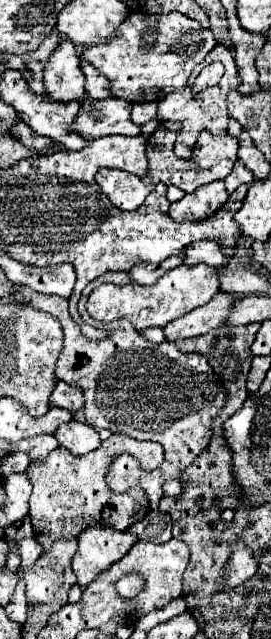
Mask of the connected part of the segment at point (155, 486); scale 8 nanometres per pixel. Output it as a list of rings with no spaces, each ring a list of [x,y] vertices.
[[[25,291],[17,295],[17,301],[29,303],[33,309],[47,311],[53,315],[65,333],[63,349],[57,359],[55,375],[57,379],[81,387],[85,397],[85,421],[99,429],[109,429],[111,433],[123,433],[133,439],[141,441],[157,441],[165,449],[165,461],[159,469],[151,473],[141,473],[139,487],[147,493],[147,499],[153,509],[159,507],[159,499],[163,497],[163,483],[167,479],[177,479],[187,465],[209,445],[211,439],[211,419],[219,413],[219,409],[225,403],[225,393],[219,391],[213,369],[209,367],[207,359],[197,353],[181,353],[175,343],[163,341],[163,343],[151,343],[147,341],[129,319],[121,319],[117,331],[109,331],[109,337],[103,341],[91,341],[81,335],[79,325],[69,315],[69,299],[61,299],[57,295],[41,295],[37,291]]]

